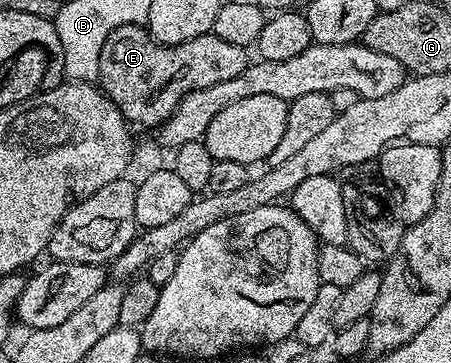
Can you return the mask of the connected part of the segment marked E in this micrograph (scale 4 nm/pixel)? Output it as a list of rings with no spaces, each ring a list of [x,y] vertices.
[[[125,25],[116,27],[116,31],[108,35],[104,49],[100,51],[97,84],[131,126],[157,127],[170,118],[172,111],[176,111],[184,95],[240,75],[248,64],[246,53],[243,46],[228,43],[213,31],[188,43],[162,45],[149,29],[140,25]]]

